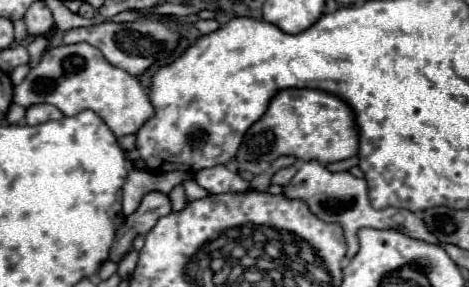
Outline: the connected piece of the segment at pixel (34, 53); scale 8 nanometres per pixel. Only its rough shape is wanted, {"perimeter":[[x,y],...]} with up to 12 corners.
{"perimeter":[[44,36],[32,40],[26,48],[30,54],[30,68],[40,62],[48,46]]}

